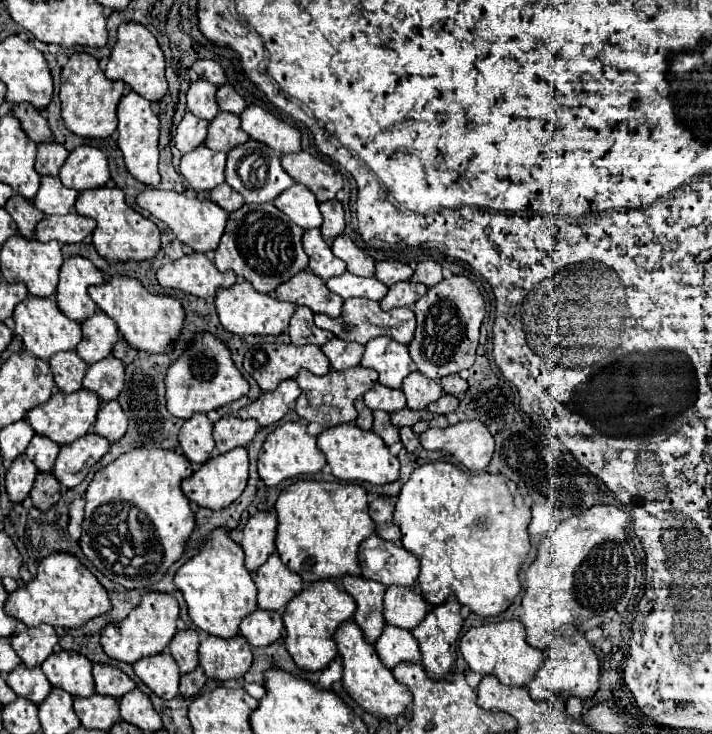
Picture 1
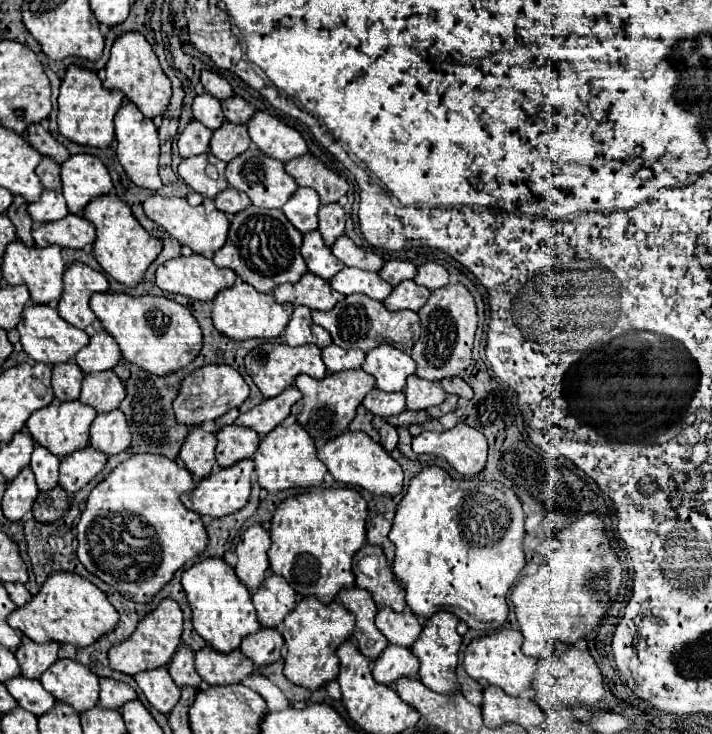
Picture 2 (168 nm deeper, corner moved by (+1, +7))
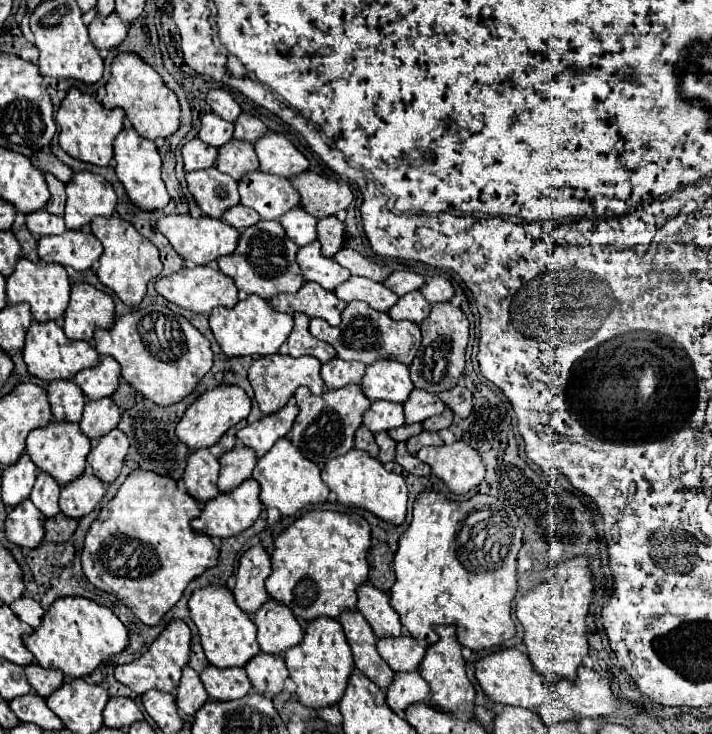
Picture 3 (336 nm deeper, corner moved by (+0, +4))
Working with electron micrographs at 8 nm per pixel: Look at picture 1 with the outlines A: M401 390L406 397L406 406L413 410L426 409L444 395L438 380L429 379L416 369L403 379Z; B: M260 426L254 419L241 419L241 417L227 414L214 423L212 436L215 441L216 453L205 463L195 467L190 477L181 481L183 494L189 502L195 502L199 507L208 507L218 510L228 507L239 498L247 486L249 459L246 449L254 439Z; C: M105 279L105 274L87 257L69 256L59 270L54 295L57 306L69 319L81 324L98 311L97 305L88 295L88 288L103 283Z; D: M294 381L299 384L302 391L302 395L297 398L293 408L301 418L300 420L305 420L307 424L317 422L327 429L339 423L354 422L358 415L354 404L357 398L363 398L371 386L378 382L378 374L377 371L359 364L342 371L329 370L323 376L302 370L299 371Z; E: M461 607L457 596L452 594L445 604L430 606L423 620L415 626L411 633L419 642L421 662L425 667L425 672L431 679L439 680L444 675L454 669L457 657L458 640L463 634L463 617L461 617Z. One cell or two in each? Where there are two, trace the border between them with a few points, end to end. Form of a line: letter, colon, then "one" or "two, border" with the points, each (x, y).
A: one
B: two, border (245, 447), (242, 445), (234, 446), (223, 453), (216, 453)
C: one
D: one
E: one

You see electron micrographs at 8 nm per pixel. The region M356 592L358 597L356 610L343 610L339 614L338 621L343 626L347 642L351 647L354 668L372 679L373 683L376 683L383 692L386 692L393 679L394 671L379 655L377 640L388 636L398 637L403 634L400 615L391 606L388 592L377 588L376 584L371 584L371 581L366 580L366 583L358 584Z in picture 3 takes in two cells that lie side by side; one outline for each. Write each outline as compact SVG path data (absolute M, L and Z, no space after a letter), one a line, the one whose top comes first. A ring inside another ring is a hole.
M366 580L358 584L356 610L365 616L376 637L398 637L403 634L400 615L390 604L389 594Z
M343 610L339 614L339 623L343 626L347 642L351 647L354 659L354 668L365 674L373 683L376 683L383 692L386 692L393 679L394 671L381 658L377 651L377 640L370 623L359 610Z

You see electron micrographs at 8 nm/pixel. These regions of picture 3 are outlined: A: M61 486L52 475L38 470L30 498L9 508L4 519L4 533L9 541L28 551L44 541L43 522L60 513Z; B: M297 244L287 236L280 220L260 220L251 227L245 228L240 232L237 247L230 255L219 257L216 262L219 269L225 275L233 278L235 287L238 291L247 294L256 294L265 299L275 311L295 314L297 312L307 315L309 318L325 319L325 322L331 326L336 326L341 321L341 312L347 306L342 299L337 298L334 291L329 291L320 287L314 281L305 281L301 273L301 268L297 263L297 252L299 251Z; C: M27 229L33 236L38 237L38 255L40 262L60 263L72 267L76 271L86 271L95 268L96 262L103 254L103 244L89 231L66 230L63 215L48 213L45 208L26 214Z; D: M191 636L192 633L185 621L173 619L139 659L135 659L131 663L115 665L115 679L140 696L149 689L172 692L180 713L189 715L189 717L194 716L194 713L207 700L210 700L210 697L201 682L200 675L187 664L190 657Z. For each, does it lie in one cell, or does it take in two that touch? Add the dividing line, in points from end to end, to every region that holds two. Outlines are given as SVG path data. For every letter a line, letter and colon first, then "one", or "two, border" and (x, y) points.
A: two, border (30, 497), (33, 504), (46, 517)
B: two, border (305, 281), (297, 290), (293, 292), (278, 292), (268, 302)
C: two, border (65, 230), (58, 234), (44, 234), (38, 237)
D: two, border (187, 665), (181, 670), (178, 683), (173, 692)

